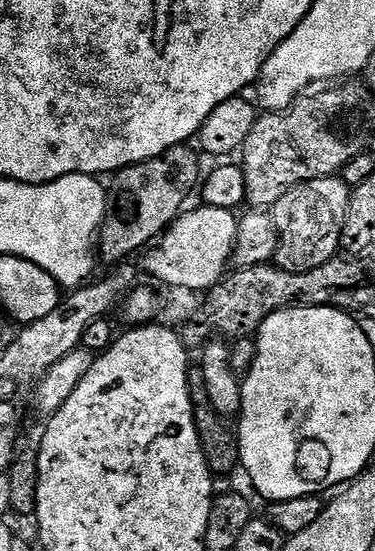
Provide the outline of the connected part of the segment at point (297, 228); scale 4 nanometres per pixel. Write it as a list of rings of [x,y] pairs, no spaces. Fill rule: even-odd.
[[[337,176],[325,178],[324,184],[321,180],[295,185],[288,190],[277,203],[272,206],[276,231],[278,232],[278,250],[274,256],[273,264],[284,271],[293,273],[303,273],[309,269],[320,267],[328,263],[339,252],[340,242],[342,239],[342,226],[344,218],[350,208],[351,190],[346,182]],[[322,185],[327,185],[330,189],[335,189],[335,193],[329,197],[326,189]]]

